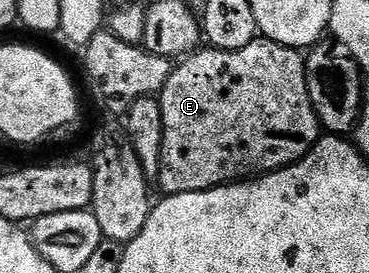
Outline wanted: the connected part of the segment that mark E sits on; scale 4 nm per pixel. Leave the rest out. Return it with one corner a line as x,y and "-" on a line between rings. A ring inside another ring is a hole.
256,39
249,43
249,47
241,47
237,51
225,51
214,47
203,47
198,51
182,58
172,68
165,87
157,94
161,107
161,123
163,124
163,142
161,143
161,163
157,184
164,190
164,194
172,193
200,193
206,189
216,189
219,185
230,185
236,181
250,179
256,175
274,173
283,169
294,161
299,161
311,148
318,143
321,136
321,126
314,105
310,101
309,87
306,83
306,60
298,49
290,49
278,45
275,41

